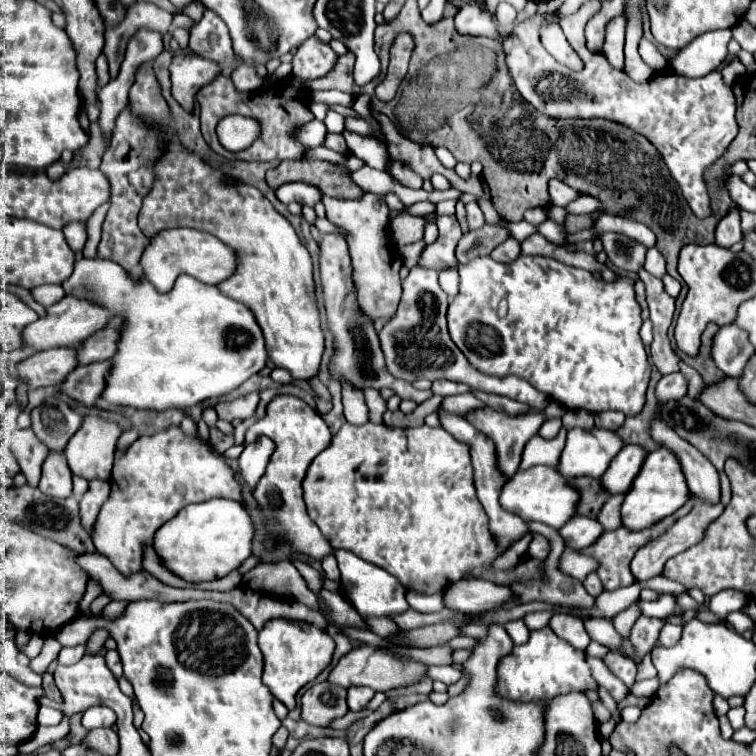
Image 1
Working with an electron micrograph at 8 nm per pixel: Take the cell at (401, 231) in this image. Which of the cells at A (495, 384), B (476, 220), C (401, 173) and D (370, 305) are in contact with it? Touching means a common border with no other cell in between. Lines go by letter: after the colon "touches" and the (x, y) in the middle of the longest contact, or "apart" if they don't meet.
A: apart
B: apart
C: apart
D: touches (389, 237)

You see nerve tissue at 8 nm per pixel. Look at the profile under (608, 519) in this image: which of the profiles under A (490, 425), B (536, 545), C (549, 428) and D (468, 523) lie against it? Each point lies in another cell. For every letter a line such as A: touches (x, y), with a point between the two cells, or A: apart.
A: apart
B: apart
C: apart
D: apart

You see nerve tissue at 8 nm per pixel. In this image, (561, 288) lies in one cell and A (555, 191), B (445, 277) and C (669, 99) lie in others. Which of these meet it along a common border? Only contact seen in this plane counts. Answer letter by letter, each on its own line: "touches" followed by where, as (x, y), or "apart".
A: apart
B: touches (457, 285)
C: apart

